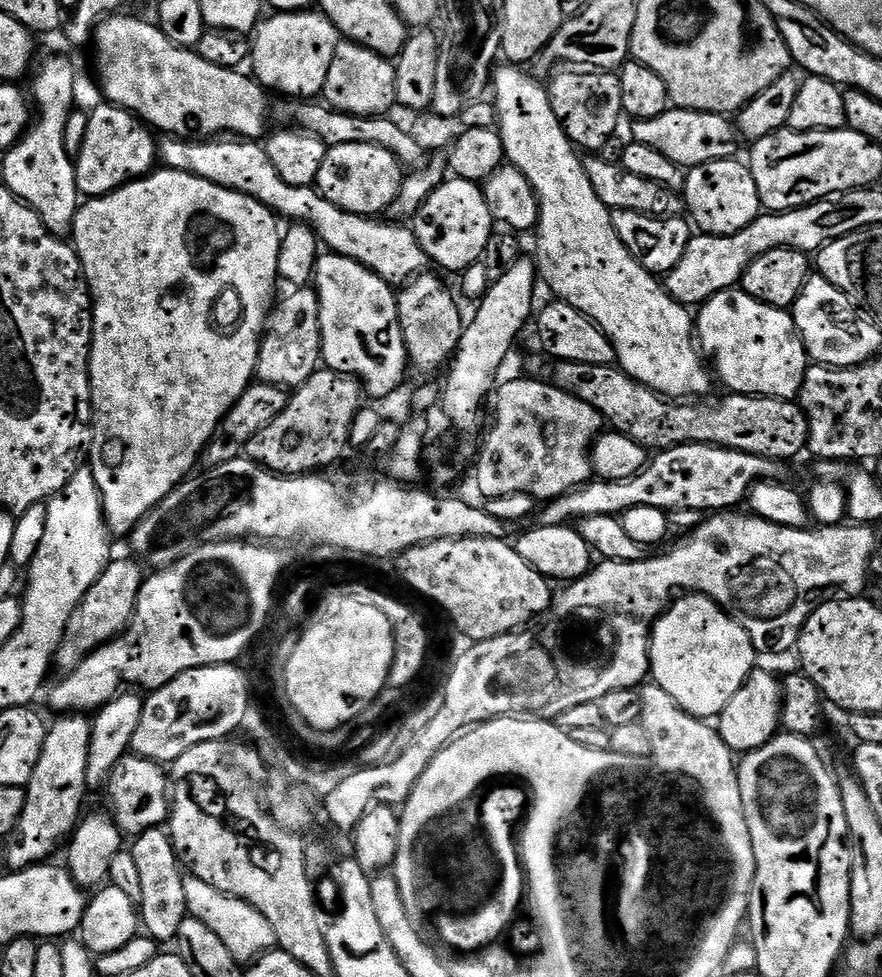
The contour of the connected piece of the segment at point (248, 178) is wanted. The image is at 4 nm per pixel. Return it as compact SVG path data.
M164 138L158 144L158 156L169 169L204 176L262 202L288 222L307 224L316 231L316 238L329 253L345 256L364 264L387 284L403 286L409 279L423 271L429 263L428 255L420 248L415 231L403 228L403 223L383 224L383 219L359 216L334 206L315 187L303 188L282 182L274 162L270 162L267 147L243 138Z

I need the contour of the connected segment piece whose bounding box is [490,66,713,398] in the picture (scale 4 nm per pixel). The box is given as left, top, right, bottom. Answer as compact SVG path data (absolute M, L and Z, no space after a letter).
M503 67L495 69L490 81L494 92L496 88L494 103L498 131L504 143L507 163L526 174L530 186L536 192L536 201L540 203L540 218L534 229L534 259L543 287L545 284L553 292L551 295L555 299L565 300L570 306L589 316L608 335L608 341L616 351L615 363L627 376L645 384L650 390L659 392L664 398L707 397L711 393L708 391L712 388L713 377L710 375L709 365L702 359L694 335L693 313L688 313L691 311L677 302L668 293L665 285L661 281L659 284L656 281L659 279L632 257L622 238L618 238L612 225L610 209L594 194L594 186L590 186L590 178L586 178L581 157L562 130L550 106L547 87L543 83L540 85L535 80L535 75L527 76L523 67Z

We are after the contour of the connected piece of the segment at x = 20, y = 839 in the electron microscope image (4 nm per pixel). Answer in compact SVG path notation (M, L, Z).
M64 714L60 720L51 721L48 736L42 746L42 754L38 758L38 766L34 766L34 774L26 785L26 806L22 810L22 818L18 818L18 826L13 830L8 844L8 868L19 870L31 868L33 864L45 863L75 832L81 819L80 807L84 804L84 792L89 791L86 782L86 758L90 758L90 734L92 720L84 714Z

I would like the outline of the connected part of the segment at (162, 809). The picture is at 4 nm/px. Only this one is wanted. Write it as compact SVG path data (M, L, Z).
M135 754L123 756L106 785L110 815L125 837L135 838L147 828L161 827L170 816L170 776L155 760Z

